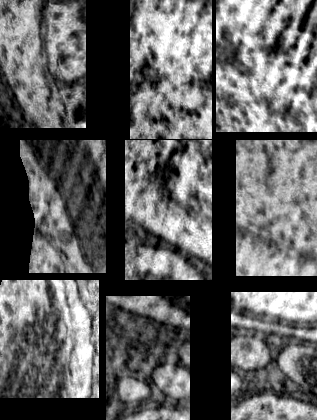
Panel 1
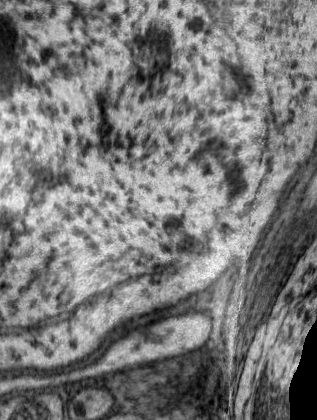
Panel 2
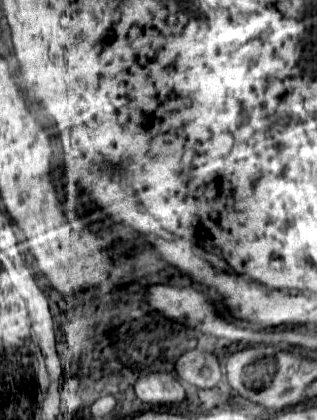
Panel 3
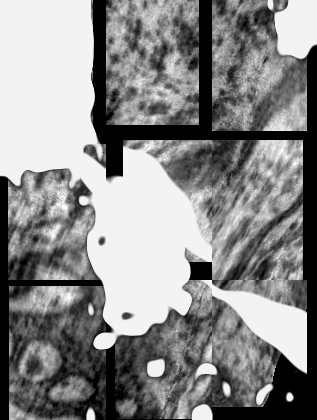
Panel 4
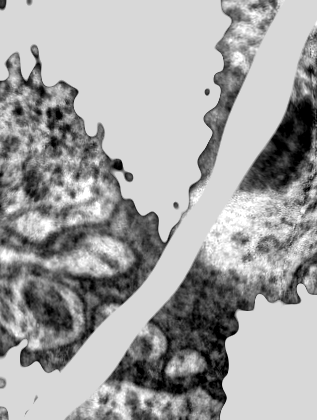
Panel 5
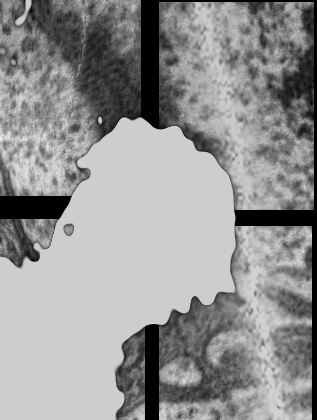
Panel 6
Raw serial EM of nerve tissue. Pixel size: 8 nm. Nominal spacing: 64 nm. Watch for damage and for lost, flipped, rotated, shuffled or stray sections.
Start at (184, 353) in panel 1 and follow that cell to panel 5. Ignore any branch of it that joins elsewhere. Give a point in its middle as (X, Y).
(144, 341)

